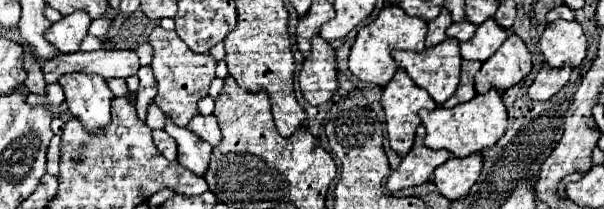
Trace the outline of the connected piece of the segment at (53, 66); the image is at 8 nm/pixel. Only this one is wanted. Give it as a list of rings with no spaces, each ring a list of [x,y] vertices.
[[[96,50],[58,54],[42,64],[46,82],[56,82],[62,74],[84,72],[98,74],[102,78],[128,78],[140,70],[140,62],[134,50]]]

